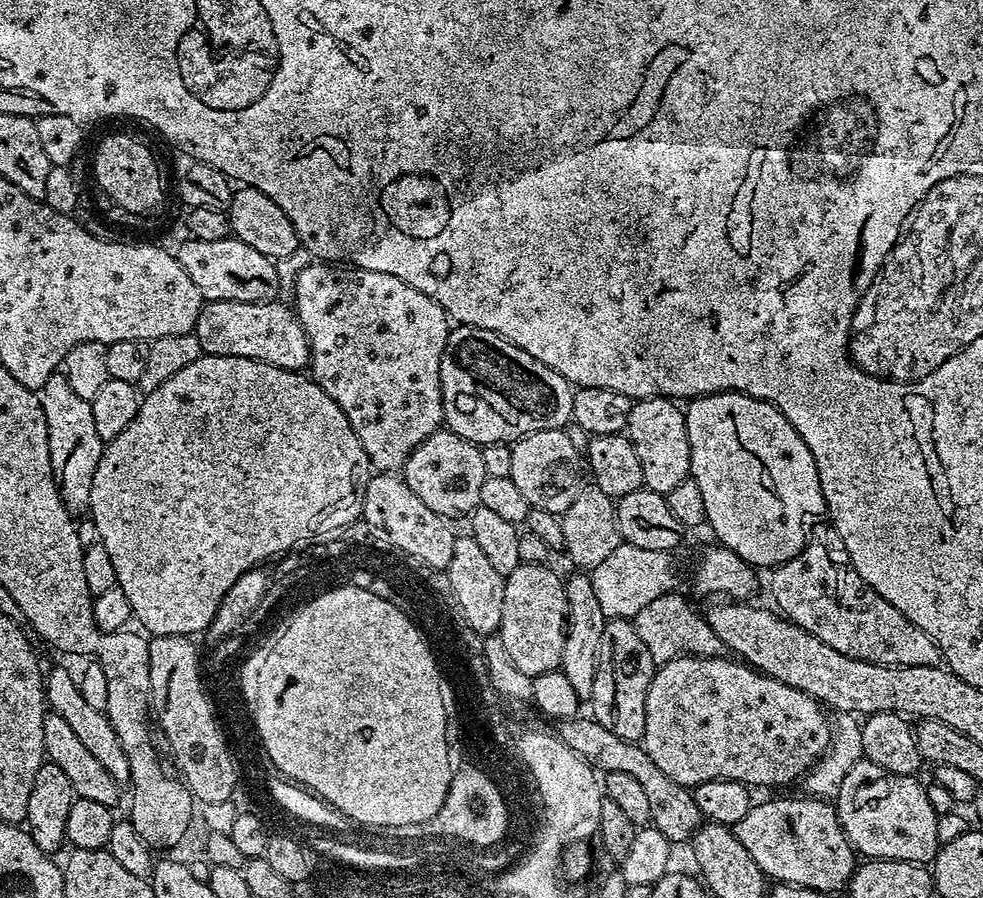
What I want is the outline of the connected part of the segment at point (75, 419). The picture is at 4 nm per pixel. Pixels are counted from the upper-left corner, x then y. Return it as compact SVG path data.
M56 371L38 389L42 414L46 414L48 441L50 442L50 470L52 481L58 486L58 494L62 498L62 506L73 514L87 513L90 502L90 486L94 486L94 470L98 470L98 462L104 453L106 443L98 438L98 430L94 426L94 410L91 400L78 398L70 382L66 382L63 371Z

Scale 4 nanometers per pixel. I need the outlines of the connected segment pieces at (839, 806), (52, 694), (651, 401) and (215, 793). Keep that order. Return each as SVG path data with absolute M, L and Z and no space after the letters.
M866 759L860 760L852 767L850 774L846 774L842 790L838 790L836 795L834 807L846 838L861 857L874 860L905 860L923 865L936 859L940 850L937 815L934 806L930 806L930 798L926 798L925 785L919 784L918 781L916 776L890 774L890 770L882 770L882 766Z
M64 668L47 669L44 695L47 707L66 718L66 722L70 722L74 735L85 744L87 752L107 770L110 778L114 778L121 786L127 785L130 781L130 762L126 762L126 750L122 750L122 742L118 742L114 726L110 726L107 711L94 710L94 706L90 706L86 698L82 698L77 677L71 676Z
M655 396L633 403L626 435L638 453L638 462L642 462L644 487L650 490L666 494L691 477L690 438L686 434L684 413L685 409L677 401L669 400L666 396Z
M152 636L148 641L150 650L150 701L154 720L160 723L168 744L172 747L172 756L180 767L179 775L184 785L192 794L193 801L201 805L226 802L236 796L236 787L240 784L240 768L236 765L236 754L233 748L224 748L222 739L219 738L219 729L212 720L211 708L208 708L204 700L203 692L200 692L200 684L197 679L197 666L195 659L198 657L198 648L192 645L193 641L187 636Z

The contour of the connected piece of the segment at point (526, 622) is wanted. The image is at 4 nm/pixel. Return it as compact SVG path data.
M520 564L504 581L506 598L502 598L502 622L499 635L502 646L510 653L514 666L527 676L537 676L557 671L562 662L564 631L568 629L568 599L564 593L564 580L556 572L551 572L548 564Z

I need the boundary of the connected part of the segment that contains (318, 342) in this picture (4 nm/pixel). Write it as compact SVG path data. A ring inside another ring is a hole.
M308 262L304 269L296 276L296 304L294 311L296 317L302 322L302 330L306 330L308 339L308 358L310 361L310 375L334 402L346 414L354 434L358 436L358 442L362 442L362 450L366 450L368 461L377 473L391 472L403 469L406 458L419 444L426 442L430 434L441 431L444 424L444 407L442 406L442 386L440 385L440 367L442 366L442 354L446 350L448 333L450 331L450 317L434 298L422 294L422 290L414 290L414 286L406 286L390 274L378 274L378 270L362 270L351 266L341 266L336 262Z

